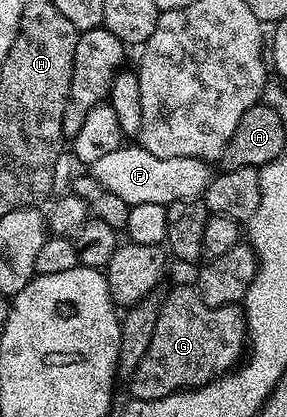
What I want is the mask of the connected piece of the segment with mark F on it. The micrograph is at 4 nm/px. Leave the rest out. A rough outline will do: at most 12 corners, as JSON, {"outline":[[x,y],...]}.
{"outline":[[141,144],[88,173],[131,206],[201,198],[212,176],[195,157],[160,159]]}

